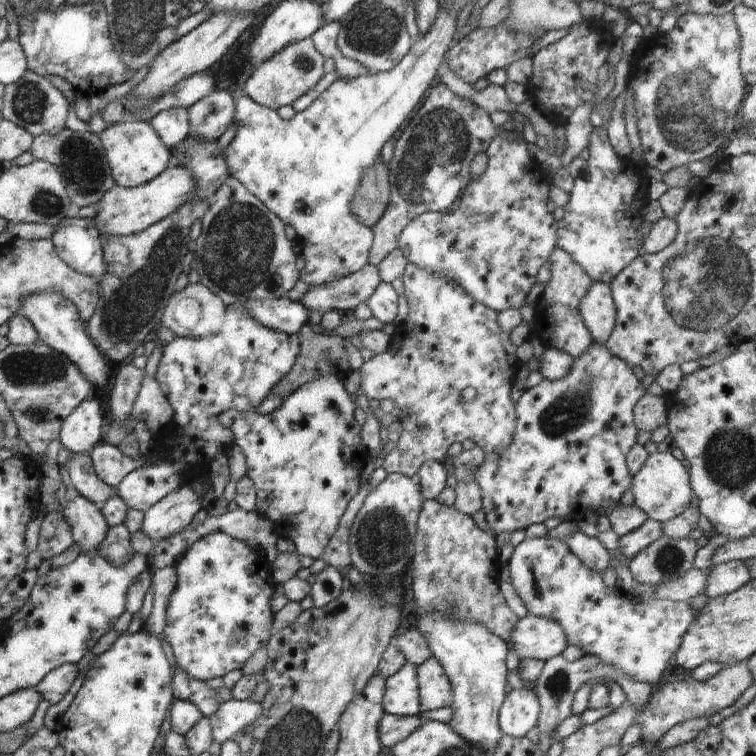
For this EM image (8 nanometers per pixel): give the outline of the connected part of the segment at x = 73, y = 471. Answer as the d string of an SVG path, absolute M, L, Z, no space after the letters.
M89 453L74 454L66 464L70 480L79 494L90 502L102 506L109 498L117 494L117 489L108 486L96 473Z

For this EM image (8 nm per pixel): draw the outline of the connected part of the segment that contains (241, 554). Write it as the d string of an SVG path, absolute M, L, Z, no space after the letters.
M223 532L210 533L203 536L198 542L195 542L182 556L182 558L175 564L175 571L177 576L177 583L175 591L172 592L168 598L166 605L166 620L163 630L165 636L165 645L171 655L173 664L184 671L186 675L199 681L210 680L216 676L224 676L229 672L243 668L245 662L256 652L256 650L266 646L269 638L272 635L271 626L273 619L273 612L270 609L270 598L275 591L275 582L272 577L272 563L268 562L270 557L266 556L260 549L251 547L245 542L232 538Z

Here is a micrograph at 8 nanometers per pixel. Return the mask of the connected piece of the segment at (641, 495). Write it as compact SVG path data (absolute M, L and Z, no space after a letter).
M657 450L647 456L642 468L633 476L630 489L634 495L634 505L640 507L650 519L662 524L690 506L693 491L689 472L681 460L677 460L669 451L663 453Z

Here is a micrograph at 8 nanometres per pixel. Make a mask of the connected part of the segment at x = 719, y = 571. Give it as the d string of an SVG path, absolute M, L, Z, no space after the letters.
M731 560L708 568L707 583L704 594L708 598L716 598L738 590L751 579L746 563Z

